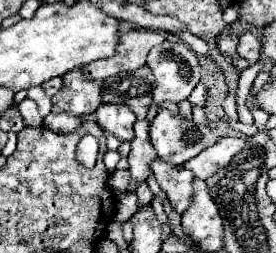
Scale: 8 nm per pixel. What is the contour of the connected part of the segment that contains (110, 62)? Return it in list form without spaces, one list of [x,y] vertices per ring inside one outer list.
[[[131,30],[121,36],[115,56],[107,58],[107,60],[99,60],[95,64],[87,64],[87,68],[81,68],[81,72],[83,72],[83,76],[87,76],[87,80],[99,80],[99,82],[109,76],[121,74],[121,72],[133,72],[133,70],[145,66],[145,58],[147,58],[149,50],[165,38],[167,38],[167,34],[163,34],[163,32]]]

